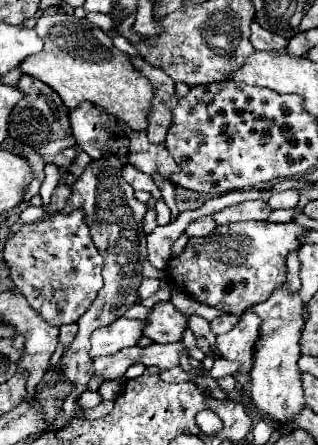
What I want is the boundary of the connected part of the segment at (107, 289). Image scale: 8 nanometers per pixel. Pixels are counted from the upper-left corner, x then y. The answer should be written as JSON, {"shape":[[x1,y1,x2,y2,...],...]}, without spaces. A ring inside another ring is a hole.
{"shape":[[112,154,108,158,92,160,84,168,80,178,74,184,70,184,72,194,68,196,66,206,62,210,64,214,70,214,78,208,86,212,86,222,92,230,92,238,94,238,96,246,100,248,100,254,104,256,104,270,102,270,104,286,98,292,96,300,88,306,88,310,78,318,78,334,76,334,72,346,64,352,64,356,60,360,60,368,62,368,60,378,74,382,76,388,64,400,64,408,56,416,56,420,50,428,62,428,68,420,78,416,76,398,86,390,86,384,92,374,92,358,88,354,90,352,90,334,96,328,112,324,138,300,136,292,142,282,142,266,146,260,146,232,142,230,142,218,146,214,146,204,138,202,134,198,134,190,124,180,122,168,124,166,122,166,120,158,116,158,116,154]]}

